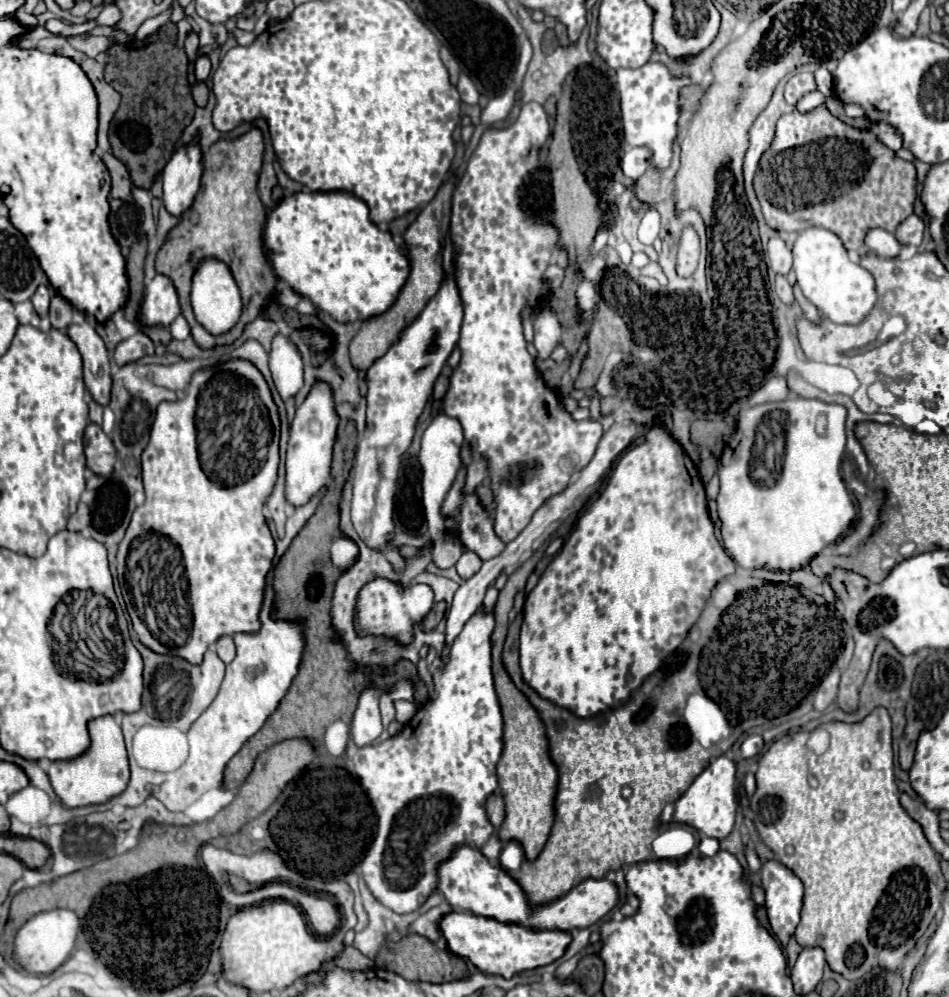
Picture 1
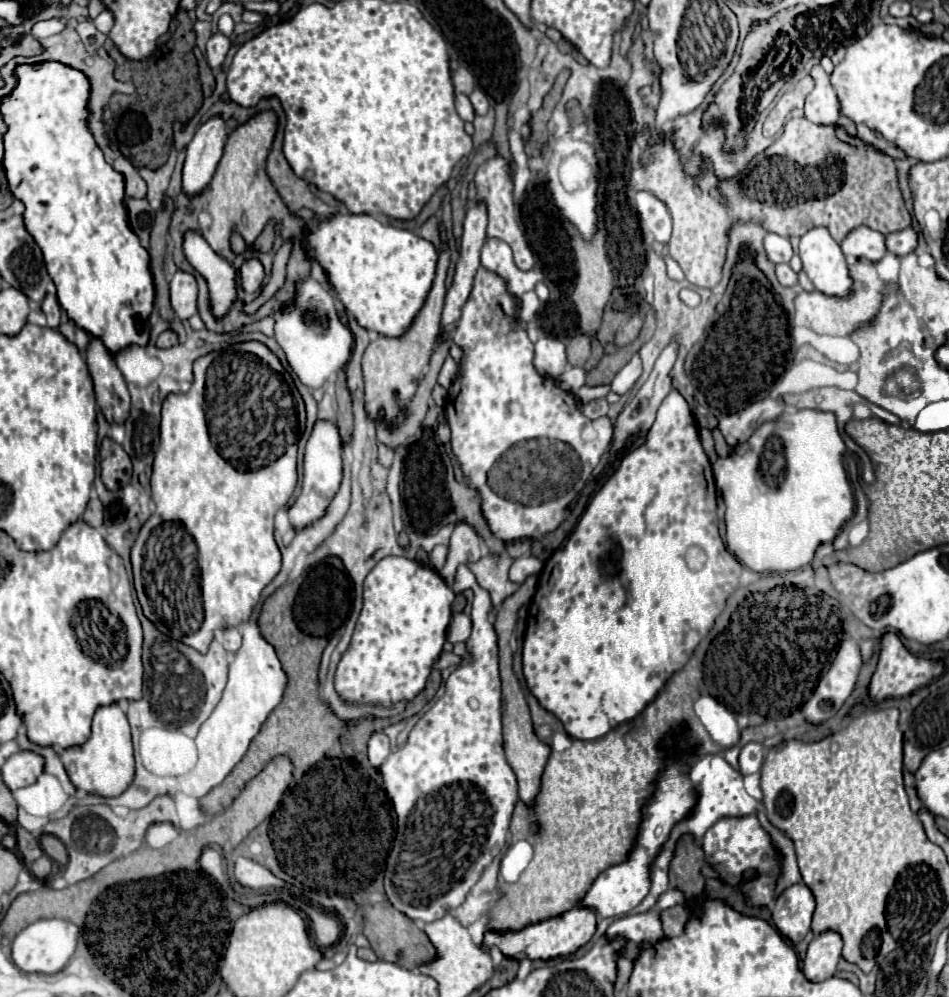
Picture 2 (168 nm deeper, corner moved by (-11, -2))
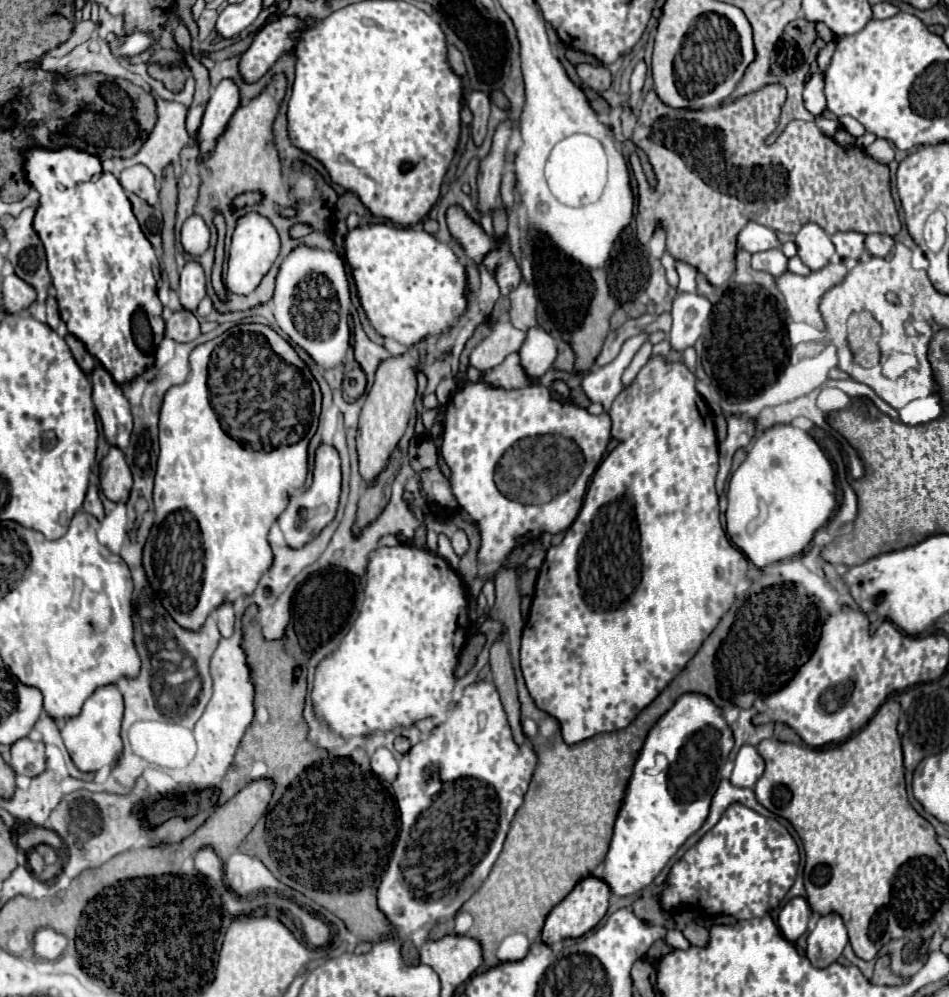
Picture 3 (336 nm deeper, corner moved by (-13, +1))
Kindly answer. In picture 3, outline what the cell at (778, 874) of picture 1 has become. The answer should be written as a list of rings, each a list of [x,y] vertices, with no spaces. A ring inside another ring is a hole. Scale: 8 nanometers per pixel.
[[[793,898],[791,902],[787,902],[779,912],[779,928],[783,936],[795,942],[801,934],[807,932],[809,916],[811,916],[811,910],[805,898]]]

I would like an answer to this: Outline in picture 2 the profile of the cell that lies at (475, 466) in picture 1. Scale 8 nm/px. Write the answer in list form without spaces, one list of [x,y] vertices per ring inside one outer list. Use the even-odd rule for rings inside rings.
[[[463,521],[463,525],[455,525],[455,531],[453,531],[453,537],[449,543],[449,551],[451,553],[441,571],[441,577],[451,587],[455,583],[455,573],[461,563],[475,563],[481,559],[481,539],[475,533],[475,529],[471,529],[471,525],[467,525],[467,521]]]

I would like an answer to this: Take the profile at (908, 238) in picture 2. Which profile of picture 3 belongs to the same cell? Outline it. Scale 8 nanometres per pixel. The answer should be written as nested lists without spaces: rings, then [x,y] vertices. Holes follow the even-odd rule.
[[[885,234],[865,236],[865,250],[871,256],[887,256],[893,246],[895,246],[895,240],[891,236],[885,236]]]

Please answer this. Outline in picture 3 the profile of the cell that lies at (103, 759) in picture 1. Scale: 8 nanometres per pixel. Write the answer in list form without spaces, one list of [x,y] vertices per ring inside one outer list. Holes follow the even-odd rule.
[[[115,684],[97,688],[81,708],[77,718],[67,718],[61,728],[63,742],[75,762],[75,766],[83,772],[97,772],[103,766],[113,766],[121,754],[121,720],[123,720],[123,696]]]

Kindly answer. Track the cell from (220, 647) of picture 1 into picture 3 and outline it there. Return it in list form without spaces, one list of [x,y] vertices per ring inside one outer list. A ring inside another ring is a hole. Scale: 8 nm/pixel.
[[[223,602],[217,608],[217,626],[219,632],[227,638],[233,634],[233,624],[235,624],[235,616],[233,616],[233,604],[231,602]]]

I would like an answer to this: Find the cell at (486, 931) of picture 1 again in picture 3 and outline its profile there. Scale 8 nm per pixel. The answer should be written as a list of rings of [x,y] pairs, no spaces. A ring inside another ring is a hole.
[[[587,876],[583,878],[557,906],[555,910],[551,910],[551,914],[547,916],[547,922],[543,926],[543,942],[545,944],[553,944],[565,938],[579,938],[585,932],[589,932],[591,928],[595,928],[601,918],[607,912],[609,906],[609,898],[611,898],[611,890],[609,884],[597,876]]]

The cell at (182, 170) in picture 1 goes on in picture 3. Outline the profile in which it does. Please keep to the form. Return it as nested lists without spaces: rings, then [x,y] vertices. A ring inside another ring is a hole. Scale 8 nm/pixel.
[[[225,78],[217,84],[211,94],[211,100],[203,114],[203,124],[199,128],[199,148],[201,156],[207,158],[215,148],[217,138],[225,132],[225,126],[233,112],[239,106],[239,88],[231,78]]]

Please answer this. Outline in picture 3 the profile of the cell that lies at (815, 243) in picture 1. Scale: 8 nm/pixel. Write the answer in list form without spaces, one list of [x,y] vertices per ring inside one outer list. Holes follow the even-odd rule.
[[[805,224],[795,234],[795,244],[797,244],[797,256],[811,270],[823,268],[829,262],[829,258],[835,254],[831,238],[817,224]]]

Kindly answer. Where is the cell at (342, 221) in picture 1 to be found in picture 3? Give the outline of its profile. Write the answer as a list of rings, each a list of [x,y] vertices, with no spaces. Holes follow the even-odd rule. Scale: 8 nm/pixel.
[[[375,224],[369,228],[351,230],[345,238],[345,258],[353,270],[357,294],[363,310],[377,330],[385,338],[393,338],[403,346],[419,344],[425,338],[439,336],[451,328],[455,320],[467,310],[467,272],[453,250],[439,242],[433,234],[411,228],[395,228],[387,224]]]

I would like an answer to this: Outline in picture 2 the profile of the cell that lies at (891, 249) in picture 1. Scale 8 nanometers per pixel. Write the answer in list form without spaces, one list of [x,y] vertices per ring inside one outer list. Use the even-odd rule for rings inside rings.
[[[863,225],[849,233],[849,237],[841,243],[841,249],[847,257],[865,257],[869,261],[879,261],[887,253],[885,235]]]

